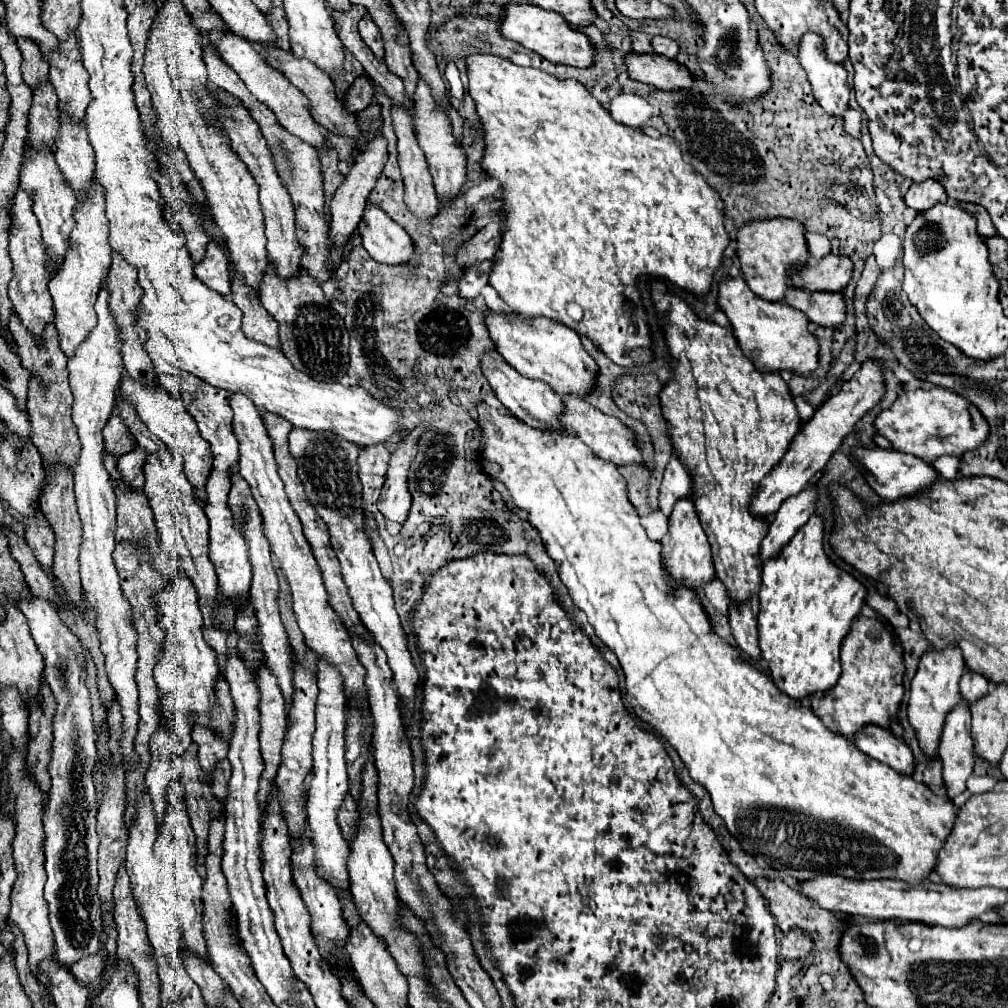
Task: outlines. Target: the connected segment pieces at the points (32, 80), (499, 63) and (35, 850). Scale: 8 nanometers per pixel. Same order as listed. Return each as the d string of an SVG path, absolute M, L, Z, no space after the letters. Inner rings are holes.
M16 40L22 54L22 78L28 88L36 86L40 78L48 78L48 62L42 58L40 48L32 40Z
M492 54L468 56L466 64L468 64L468 82L470 82L468 94L476 102L476 110L480 114L480 124L486 132L486 136L484 136L486 156L482 160L482 168L486 170L488 176L498 178L504 186L504 196L502 196L502 200L504 200L502 210L506 212L504 238L502 238L502 244L500 244L500 254L496 256L496 266L490 272L490 286L494 286L498 290L500 298L516 312L512 316L490 312L486 316L486 326L490 330L492 340L496 342L496 350L520 374L524 374L526 378L536 378L536 380L548 384L560 396L574 394L578 398L586 398L588 394L592 394L596 390L598 364L584 350L584 346L580 342L580 336L590 338L618 366L624 366L624 368L648 366L654 360L652 350L650 350L652 348L652 332L650 332L650 326L648 326L648 312L642 306L642 294L640 294L640 288L638 288L638 280L656 276L656 278L668 280L670 284L674 284L674 286L678 286L678 288L682 288L690 294L696 294L696 296L698 296L698 292L710 292L714 272L722 266L724 250L730 244L730 236L728 236L726 224L724 224L724 218L726 218L724 202L720 202L720 196L716 194L716 190L712 190L704 182L704 178L700 178L700 174L696 174L696 170L692 170L692 164L686 164L682 160L680 146L672 136L652 138L652 136L648 136L640 130L632 130L628 126L622 126L622 124L614 122L614 118L608 114L608 110L578 80L560 80L556 76L550 76L550 74L542 72L542 70L522 68L522 66L512 64L506 58L492 56ZM570 302L574 302L582 308L584 314L582 314L580 322L574 322L572 316L568 314L566 306Z
M10 748L8 752L10 760L8 760L8 780L12 786L12 792L16 794L16 836L12 842L14 848L14 866L18 872L18 880L14 882L14 890L12 890L12 910L10 910L10 920L22 930L24 934L24 942L28 946L30 952L30 968L34 972L34 976L42 982L42 986L46 986L46 992L50 994L50 978L46 972L40 970L40 964L48 958L56 958L56 944L52 938L52 926L48 926L48 906L44 902L42 890L44 890L44 852L42 852L42 842L44 842L44 830L42 830L42 794L38 790L38 786L24 774L24 754L18 754L14 748Z

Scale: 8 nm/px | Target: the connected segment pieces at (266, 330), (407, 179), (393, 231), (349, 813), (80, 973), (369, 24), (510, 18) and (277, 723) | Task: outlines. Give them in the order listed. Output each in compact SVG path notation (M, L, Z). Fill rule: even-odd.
M232 272L232 300L242 310L242 332L246 338L272 346L276 350L282 350L280 338L278 338L278 322L260 306L258 296L240 282L240 276Z
M392 106L392 120L394 120L394 132L398 136L398 162L400 162L402 178L404 178L404 202L416 218L428 218L428 220L436 218L440 212L440 204L434 194L434 184L428 172L428 164L424 160L424 152L420 150L416 136L412 132L412 118L406 114L404 108Z
M368 206L364 210L358 224L358 234L364 248L376 262L388 266L410 266L414 258L412 238L380 208Z
M350 792L346 794L346 798L344 798L344 802L342 802L342 806L340 806L340 810L338 810L338 826L340 826L340 830L342 830L342 834L344 834L344 838L346 840L350 840L350 834L352 834L352 824L354 824L354 818L356 816L356 802L352 800L352 796L350 796Z
M94 954L94 956L88 956L88 958L82 958L78 960L74 966L72 966L72 974L86 986L90 984L98 984L102 980L102 974L104 974L104 966L106 962L102 960L100 954Z
M366 12L364 18L360 20L360 36L362 40L370 46L370 50L376 54L376 58L384 58L384 46L382 46L382 38L380 38L380 30L374 24L374 20L370 18L370 14Z
M508 4L504 8L500 32L502 32L504 38L520 42L524 48L534 50L536 54L540 54L542 58L546 58L550 62L586 68L586 66L594 64L594 58L596 58L596 48L594 48L594 44L590 42L590 38L586 34L574 30L562 18L562 14L548 12L548 10L544 10L540 6L534 6L534 4L512 4L512 6Z
M262 666L262 672L256 680L260 688L260 748L262 748L262 758L264 758L264 772L260 778L260 810L266 806L266 796L268 788L272 788L272 778L276 776L276 770L280 766L280 756L282 756L282 742L288 726L286 718L286 708L284 708L284 698L280 694L280 688L276 684L276 678L270 674L266 666Z

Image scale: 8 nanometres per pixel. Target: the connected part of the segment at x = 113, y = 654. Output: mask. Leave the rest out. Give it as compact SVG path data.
M102 282L102 288L98 292L96 300L96 314L98 314L98 326L90 332L86 342L76 350L76 354L68 360L68 372L70 372L70 388L74 394L74 424L78 428L78 436L82 442L82 454L80 462L74 468L74 492L76 492L76 504L82 518L82 552L80 552L80 576L82 576L82 588L86 590L88 602L98 612L98 632L102 640L102 652L106 654L106 672L108 680L116 690L116 696L120 698L122 714L124 714L124 734L122 734L122 754L126 758L126 766L132 766L138 762L138 756L132 750L132 740L136 736L138 728L138 690L134 682L138 654L136 654L136 626L132 622L132 606L128 606L128 598L124 598L124 592L120 590L120 578L116 572L116 566L112 562L114 552L114 532L116 532L116 496L110 484L110 474L106 472L102 464L102 452L104 452L104 438L102 428L106 426L114 404L116 404L116 390L122 380L124 362L120 354L120 330L116 326L116 320L112 316L112 310L108 306L108 282Z

